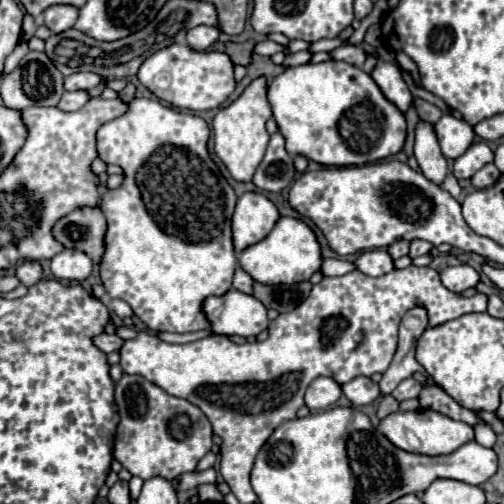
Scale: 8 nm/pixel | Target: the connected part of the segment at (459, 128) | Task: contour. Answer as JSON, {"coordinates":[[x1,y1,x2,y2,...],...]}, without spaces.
{"coordinates":[[443,115,435,123,435,133,441,145,441,151,447,159,457,159,461,157,473,143,475,131,469,123,465,123,459,117,453,115]]}

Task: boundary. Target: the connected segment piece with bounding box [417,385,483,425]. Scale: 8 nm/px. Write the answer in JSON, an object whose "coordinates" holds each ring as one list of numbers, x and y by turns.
{"coordinates":[[431,385,431,387,423,387,419,393,419,407,421,409,433,409,441,415,447,415,455,421,463,421,467,425,477,425,483,423,483,419,479,415,475,415,473,411,467,411,463,407,459,407,439,385]]}

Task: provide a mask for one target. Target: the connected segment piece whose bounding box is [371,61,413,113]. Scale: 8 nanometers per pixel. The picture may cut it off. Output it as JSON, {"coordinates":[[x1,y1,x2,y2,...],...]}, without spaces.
{"coordinates":[[377,61,375,69,371,71,371,77,375,79,375,83,383,91,383,95,405,113,411,99,413,99,413,95,411,95,407,83,403,81,403,77,399,73,399,67,395,63]]}

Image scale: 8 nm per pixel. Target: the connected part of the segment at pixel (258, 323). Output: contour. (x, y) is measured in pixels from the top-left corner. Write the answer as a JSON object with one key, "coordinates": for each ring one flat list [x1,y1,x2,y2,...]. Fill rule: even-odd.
{"coordinates":[[229,289,225,295,211,295,203,301,203,313,217,335,259,335,267,327,267,309,253,295]]}

